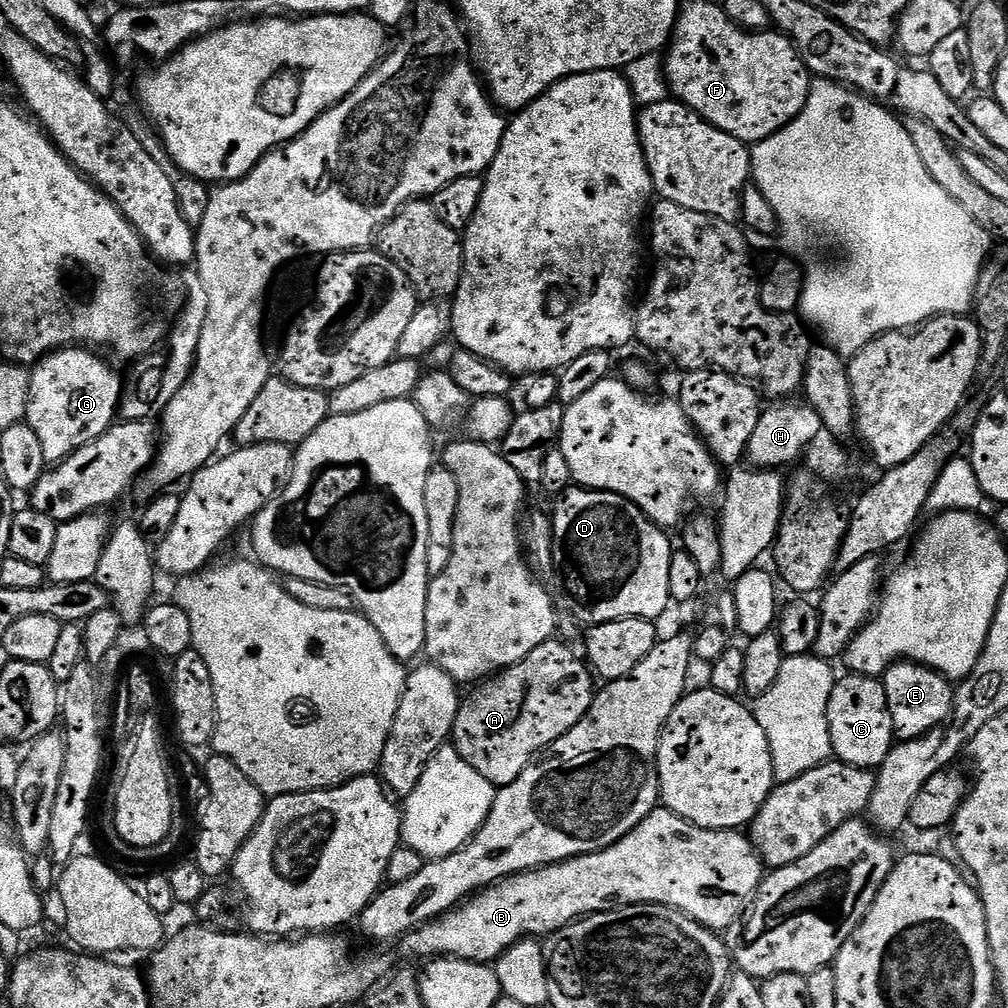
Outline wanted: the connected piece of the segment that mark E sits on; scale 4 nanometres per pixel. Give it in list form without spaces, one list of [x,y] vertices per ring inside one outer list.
[[[901,662],[893,664],[882,677],[890,706],[892,731],[897,741],[913,740],[941,727],[951,717],[954,688],[947,676],[940,675],[924,664]]]

